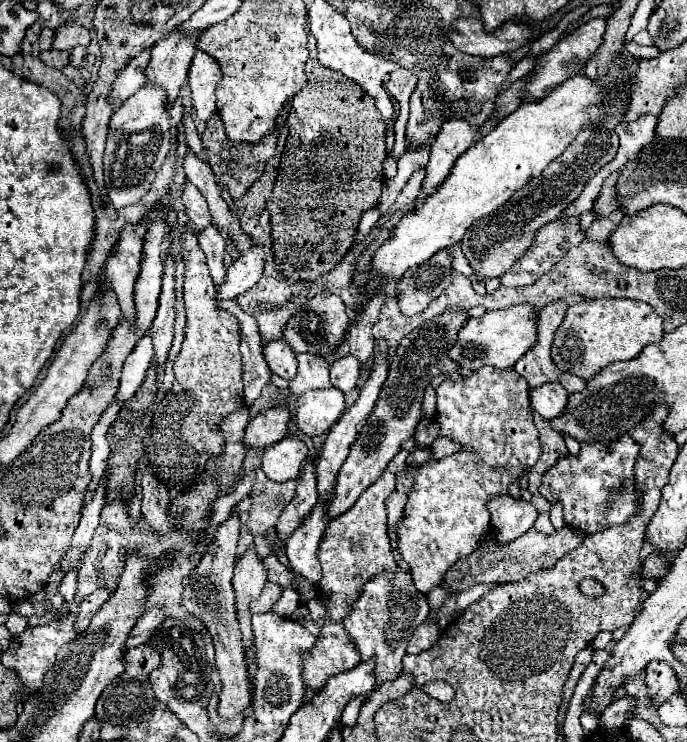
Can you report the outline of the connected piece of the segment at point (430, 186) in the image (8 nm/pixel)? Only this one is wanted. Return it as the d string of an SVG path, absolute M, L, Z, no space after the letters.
M452 120L448 122L436 142L432 142L430 162L426 166L426 178L422 182L422 192L434 192L436 184L448 176L448 168L456 162L456 156L466 152L476 140L480 140L482 128L472 126L466 120Z

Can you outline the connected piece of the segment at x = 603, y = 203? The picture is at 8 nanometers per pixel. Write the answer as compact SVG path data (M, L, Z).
M618 172L606 178L606 182L604 182L604 186L602 186L602 194L600 194L600 198L594 202L594 212L596 212L598 216L608 216L610 212L614 212L614 210L618 208L618 204L616 204L616 194L614 194L614 192L616 192L616 180L618 180Z

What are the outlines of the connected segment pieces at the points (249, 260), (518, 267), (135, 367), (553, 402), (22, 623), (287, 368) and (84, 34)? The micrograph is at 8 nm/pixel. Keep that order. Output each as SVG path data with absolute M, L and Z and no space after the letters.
M252 246L248 252L238 256L238 260L226 270L226 282L220 286L216 300L220 302L224 298L238 298L262 278L264 264L266 254L262 246Z
M562 216L562 218L556 218L556 220L548 222L544 228L540 228L536 232L534 244L526 250L526 254L522 258L518 258L506 274L500 276L500 284L506 286L506 288L518 288L518 286L534 284L546 272L550 272L550 268L560 260L560 256L564 256L564 252L568 252L568 248L580 244L580 240L584 240L584 232L580 228L580 218L578 216Z
M148 330L142 336L142 340L136 344L136 348L132 350L128 360L124 362L122 376L120 376L120 386L118 386L118 392L116 392L116 398L120 402L126 402L142 386L146 370L152 362L152 356L154 356L154 346L152 346L150 330Z
M558 382L544 384L544 386L538 386L532 390L530 402L532 402L532 408L542 418L552 420L552 418L558 418L564 414L564 408L568 402L568 392Z
M9 614L11 615L11 634L13 636L20 636L24 629L28 627L28 619L21 614Z
M268 340L262 344L262 354L272 370L272 374L278 374L280 378L292 380L296 376L296 354L284 340Z
M62 24L56 30L56 38L54 38L54 46L56 50L70 50L74 46L88 46L92 40L92 32L80 24Z

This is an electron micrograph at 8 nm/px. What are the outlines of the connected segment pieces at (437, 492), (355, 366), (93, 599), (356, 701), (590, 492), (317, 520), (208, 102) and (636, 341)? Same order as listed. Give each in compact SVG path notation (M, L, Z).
M492 366L478 368L472 376L462 380L444 380L436 390L438 436L462 444L462 450L448 458L430 460L420 466L414 488L404 506L404 514L398 522L398 548L412 570L416 589L421 593L427 594L438 586L450 564L466 558L480 546L480 540L490 530L490 512L486 502L496 496L506 496L508 486L514 480L520 480L520 476L524 476L538 462L542 448L538 442L538 430L534 428L532 414L528 410L528 390L526 380L518 376L514 368L500 370Z
M350 354L344 356L344 358L338 358L330 366L330 382L332 382L334 388L338 388L342 392L356 388L358 374L360 374L360 362Z
M98 589L85 598L80 604L80 612L78 612L78 620L76 620L76 632L82 632L84 628L88 628L90 620L94 614L101 608L109 598L109 592L104 589Z
M352 696L352 700L348 700L348 704L346 704L340 720L342 720L346 726L354 726L356 720L358 720L358 710L360 710L360 706L362 706L366 700L368 700L368 696Z
M628 436L604 446L602 442L580 444L578 456L569 454L556 466L546 470L541 479L540 494L550 502L564 506L564 520L568 526L584 534L596 534L610 526L620 526L638 514L638 490L634 480L634 462L638 458L638 444Z
M316 502L312 512L304 518L300 528L292 532L286 542L286 554L297 574L317 583L320 580L320 562L316 560L316 548L320 546L324 532L324 512L326 504Z
M206 52L194 54L188 70L188 84L192 88L192 106L200 120L208 120L216 112L216 84L220 82L220 66Z
M588 298L566 310L554 336L552 360L560 370L592 380L612 362L636 358L644 346L660 342L662 336L662 318L648 304L630 298Z

